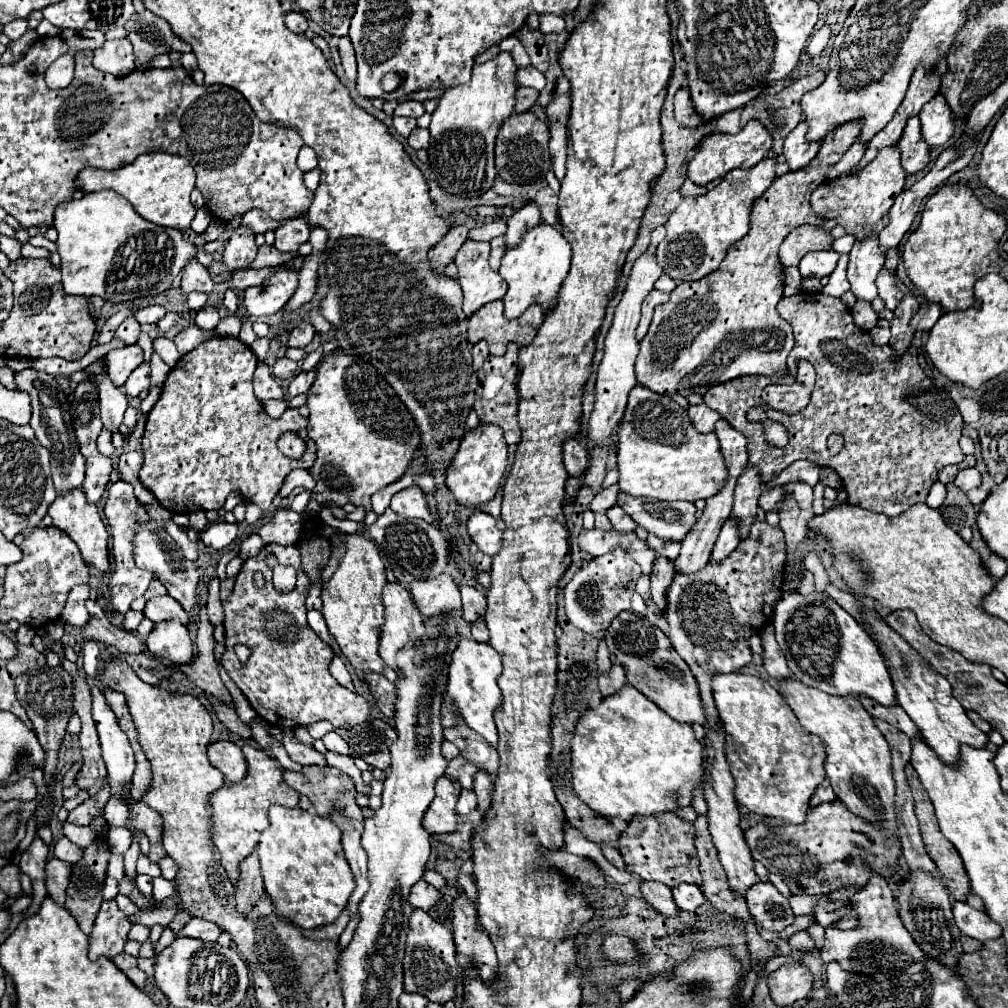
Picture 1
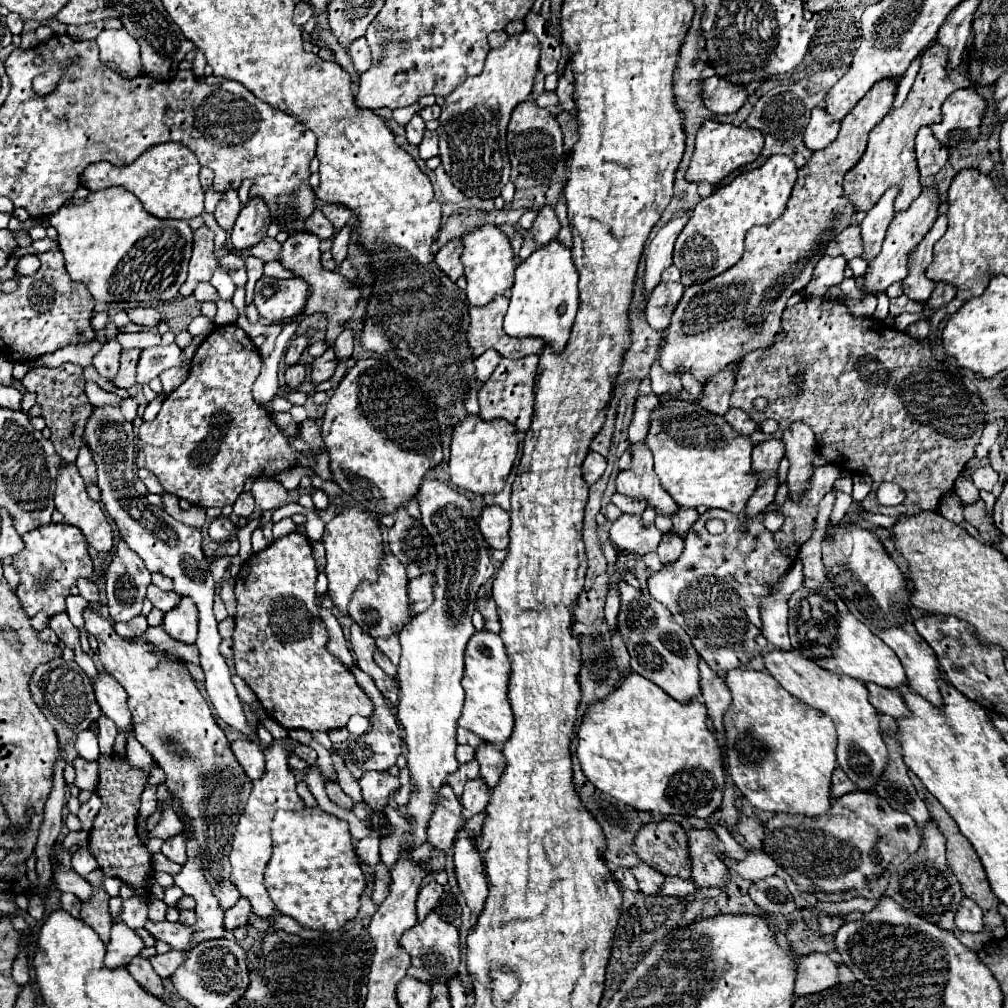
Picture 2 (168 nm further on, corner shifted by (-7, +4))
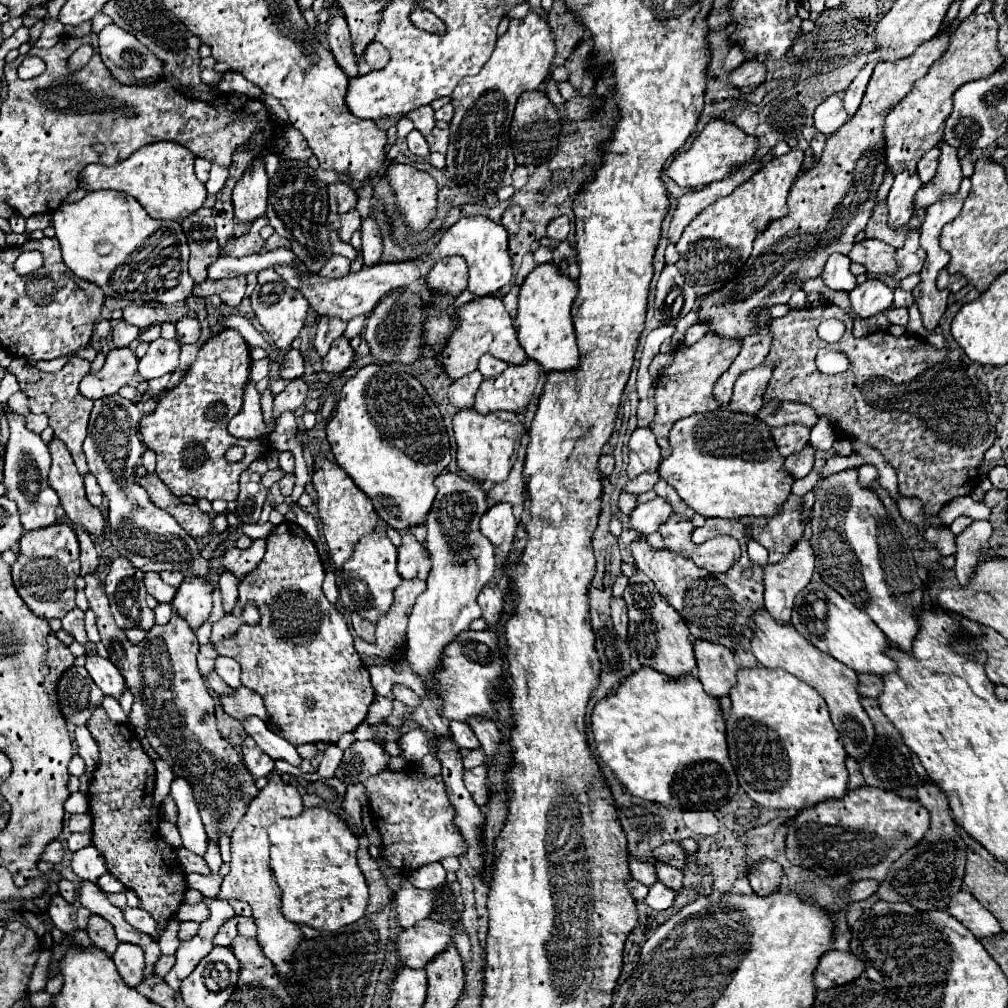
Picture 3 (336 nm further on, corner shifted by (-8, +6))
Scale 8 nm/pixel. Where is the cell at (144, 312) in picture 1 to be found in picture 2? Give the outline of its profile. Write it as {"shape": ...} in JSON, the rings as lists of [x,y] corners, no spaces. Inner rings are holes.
{"shape":[[[151,306],[131,308],[129,310],[129,318],[131,318],[131,322],[147,326],[147,328],[155,328],[161,322],[161,314],[155,308],[151,308]]]}

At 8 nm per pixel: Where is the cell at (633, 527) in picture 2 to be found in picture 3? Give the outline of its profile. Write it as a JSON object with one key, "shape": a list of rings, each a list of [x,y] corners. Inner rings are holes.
{"shape":[[[654,498],[652,502],[640,504],[630,514],[630,526],[640,532],[642,536],[648,536],[660,528],[672,514],[672,504],[666,498]]]}

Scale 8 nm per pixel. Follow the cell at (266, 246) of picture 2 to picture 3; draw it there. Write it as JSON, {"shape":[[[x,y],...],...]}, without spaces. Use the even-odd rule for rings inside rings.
{"shape":[[[266,215],[257,218],[250,229],[248,234],[242,234],[238,238],[232,238],[228,244],[224,244],[220,250],[224,256],[250,256],[250,254],[258,254],[260,248],[264,246],[264,240],[260,238],[260,228],[268,225],[269,221]]]}

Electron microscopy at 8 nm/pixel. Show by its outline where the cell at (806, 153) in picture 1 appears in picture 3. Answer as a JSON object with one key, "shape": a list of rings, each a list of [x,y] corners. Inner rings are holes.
{"shape":[[[840,94],[828,96],[814,112],[814,126],[826,136],[834,134],[846,120],[848,120],[848,112],[842,104]]]}

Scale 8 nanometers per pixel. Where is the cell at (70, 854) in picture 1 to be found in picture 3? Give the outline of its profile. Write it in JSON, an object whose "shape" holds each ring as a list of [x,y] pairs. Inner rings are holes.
{"shape":[[[92,844],[74,854],[72,870],[80,880],[88,880],[88,882],[94,882],[94,884],[98,882],[100,876],[104,876],[108,872],[104,858],[100,856],[100,852]]]}

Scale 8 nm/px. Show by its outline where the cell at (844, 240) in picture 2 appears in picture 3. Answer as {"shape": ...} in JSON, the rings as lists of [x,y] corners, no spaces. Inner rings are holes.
{"shape":[[[864,240],[862,244],[854,244],[850,252],[852,262],[860,262],[872,274],[896,272],[896,248],[882,240]]]}

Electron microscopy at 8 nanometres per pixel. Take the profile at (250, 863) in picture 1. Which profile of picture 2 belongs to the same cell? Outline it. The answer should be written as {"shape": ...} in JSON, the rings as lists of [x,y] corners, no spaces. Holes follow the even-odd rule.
{"shape":[[[239,898],[239,902],[225,912],[225,928],[235,930],[239,926],[245,926],[249,916],[251,916],[251,906],[249,906],[247,898]]]}

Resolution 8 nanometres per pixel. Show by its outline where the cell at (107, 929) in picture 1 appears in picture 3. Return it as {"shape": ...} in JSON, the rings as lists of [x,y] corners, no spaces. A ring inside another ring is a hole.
{"shape":[[[118,944],[118,950],[112,954],[112,960],[122,976],[122,980],[136,988],[140,980],[144,980],[144,952],[140,946],[134,944]]]}

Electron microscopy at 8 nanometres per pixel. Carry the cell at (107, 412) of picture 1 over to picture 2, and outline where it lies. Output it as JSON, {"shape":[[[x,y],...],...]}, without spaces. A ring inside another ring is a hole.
{"shape":[[[115,340],[105,342],[105,346],[93,358],[93,366],[97,368],[99,376],[113,380],[113,376],[119,370],[119,354],[121,354],[121,346]]]}

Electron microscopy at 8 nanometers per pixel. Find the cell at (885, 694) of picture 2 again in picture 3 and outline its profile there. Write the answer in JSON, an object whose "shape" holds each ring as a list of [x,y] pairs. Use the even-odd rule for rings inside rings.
{"shape":[[[858,674],[858,694],[864,698],[878,698],[882,690],[882,678],[876,674]]]}

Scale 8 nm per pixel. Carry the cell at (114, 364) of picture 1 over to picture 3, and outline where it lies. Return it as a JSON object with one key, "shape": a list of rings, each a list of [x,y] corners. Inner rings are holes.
{"shape":[[[114,348],[108,352],[106,364],[96,374],[86,374],[80,382],[80,392],[86,398],[96,400],[110,394],[116,394],[124,384],[136,376],[138,358],[130,348]]]}

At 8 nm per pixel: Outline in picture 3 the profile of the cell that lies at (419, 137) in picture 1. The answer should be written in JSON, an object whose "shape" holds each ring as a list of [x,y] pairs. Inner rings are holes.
{"shape":[[[434,128],[434,130],[426,136],[426,140],[428,140],[428,144],[430,144],[430,150],[432,150],[432,152],[446,154],[446,150],[448,150],[448,142],[450,142],[450,132],[448,132],[448,130]]]}

